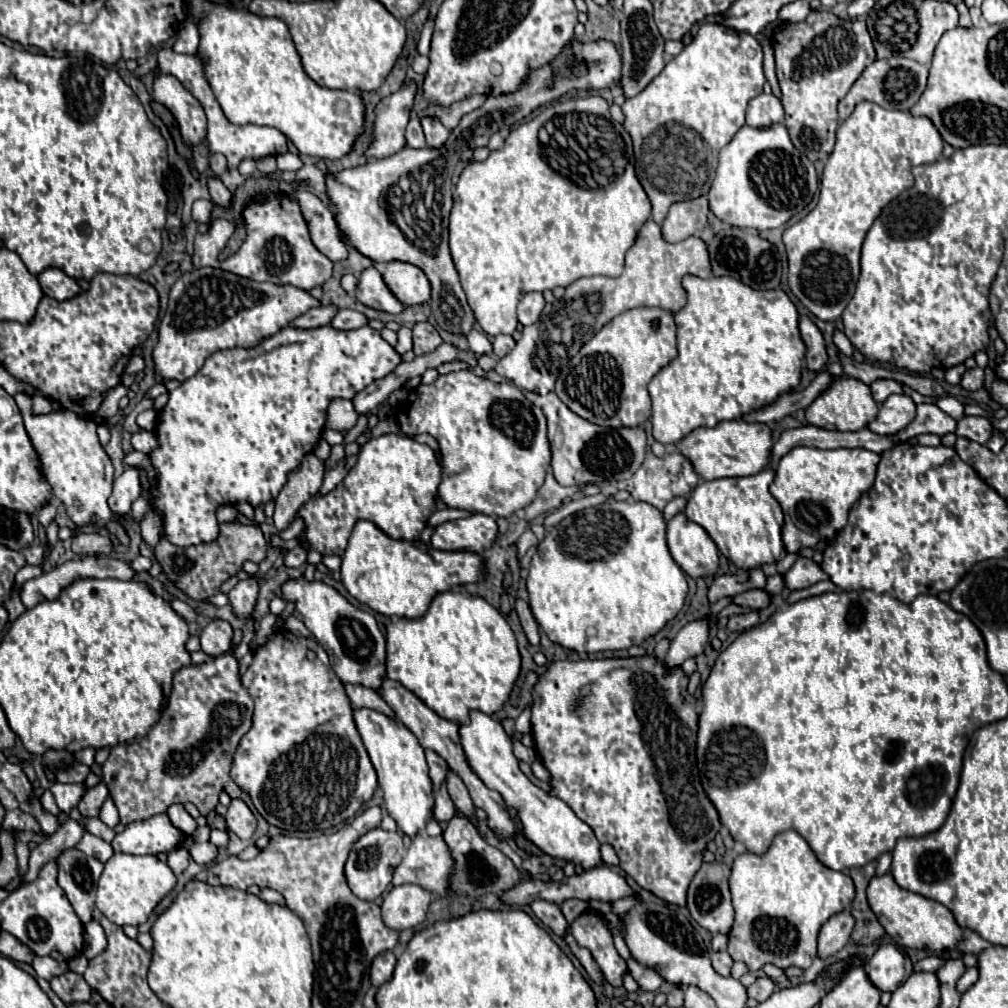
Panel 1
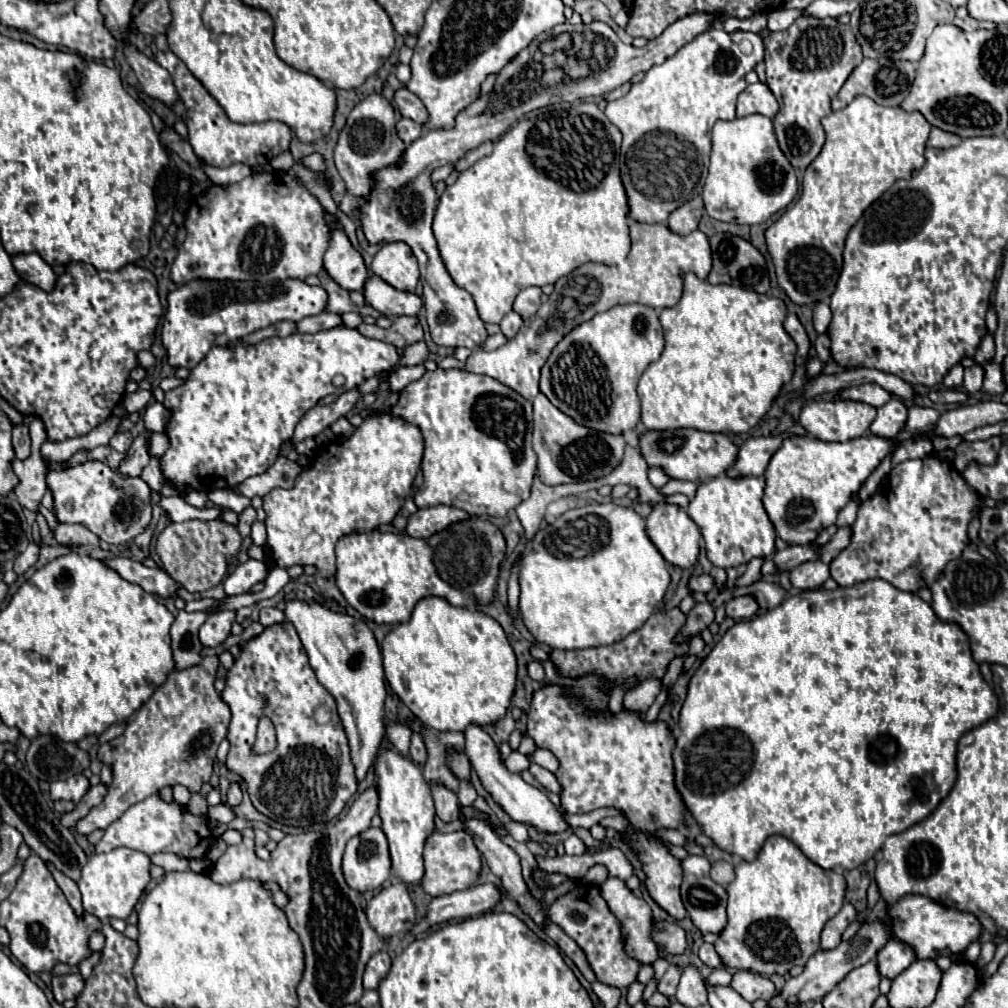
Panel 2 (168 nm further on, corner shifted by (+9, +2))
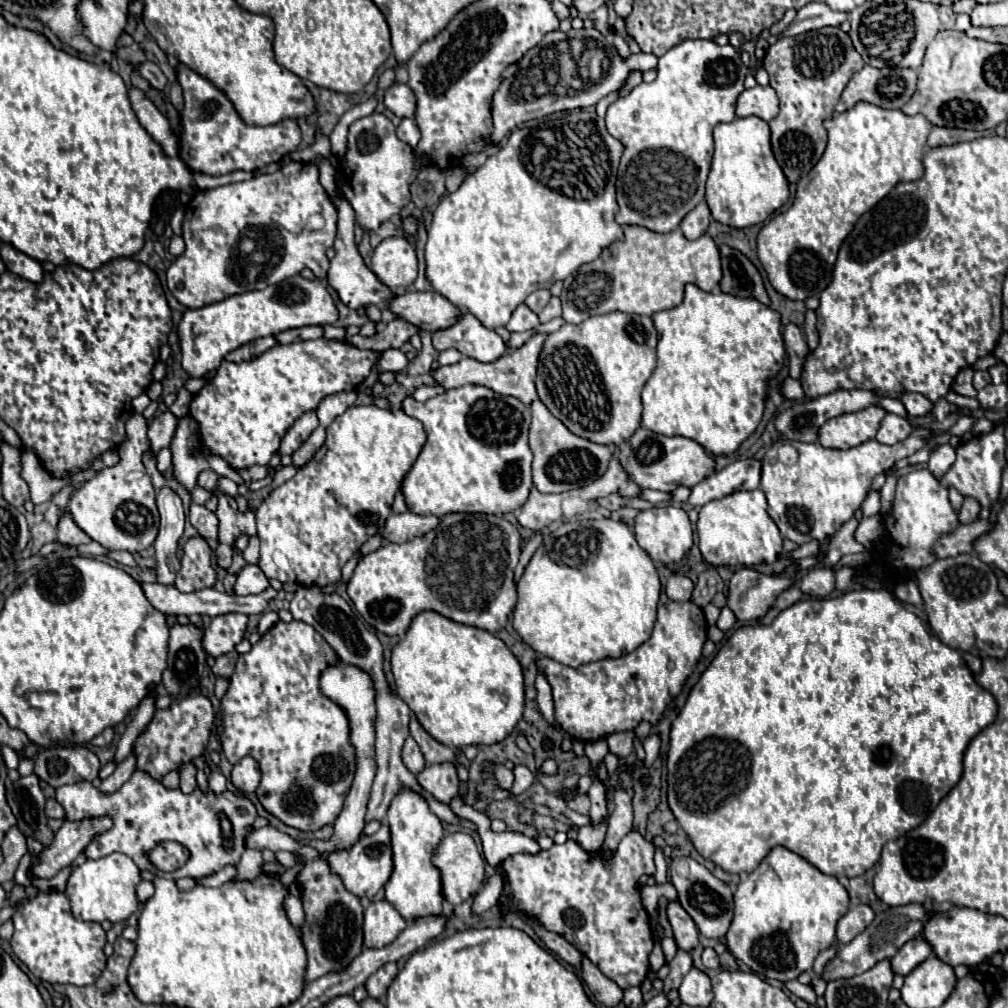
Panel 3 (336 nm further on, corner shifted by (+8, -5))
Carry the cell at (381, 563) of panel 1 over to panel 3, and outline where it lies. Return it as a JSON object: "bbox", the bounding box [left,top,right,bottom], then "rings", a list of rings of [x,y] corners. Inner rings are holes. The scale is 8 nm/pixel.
{"bbox":[348,514,520,636],"rings":[[[446,514],[434,530],[440,530],[440,538],[426,540],[420,536],[404,544],[388,542],[358,562],[354,576],[348,582],[348,596],[356,610],[370,626],[388,636],[404,636],[412,618],[424,610],[434,610],[458,624],[498,634],[506,626],[516,604],[514,568],[520,558],[520,532],[502,516],[492,514]]]}

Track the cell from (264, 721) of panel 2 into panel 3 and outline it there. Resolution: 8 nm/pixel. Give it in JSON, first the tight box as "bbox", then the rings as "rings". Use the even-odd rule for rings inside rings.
{"bbox":[232,756,260,794],"rings":[[[252,756],[242,758],[238,764],[234,764],[232,770],[232,782],[238,790],[252,794],[260,784],[260,766]]]}

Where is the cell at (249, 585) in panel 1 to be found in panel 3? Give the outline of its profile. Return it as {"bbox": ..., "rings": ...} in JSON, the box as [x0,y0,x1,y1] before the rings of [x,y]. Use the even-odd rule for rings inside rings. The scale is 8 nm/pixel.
{"bbox":[236,564,268,596],"rings":[[[246,564],[242,572],[236,578],[236,594],[246,596],[246,594],[260,594],[268,588],[268,578],[256,564]]]}

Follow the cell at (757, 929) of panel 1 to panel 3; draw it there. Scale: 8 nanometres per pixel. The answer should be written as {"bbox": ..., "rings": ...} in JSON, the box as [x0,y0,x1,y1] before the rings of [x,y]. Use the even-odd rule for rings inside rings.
{"bbox":[726,846,848,982],"rings":[[[776,846],[734,892],[734,920],[726,934],[728,950],[758,976],[788,982],[812,968],[814,958],[836,944],[836,924],[848,912],[846,888],[802,856]]]}

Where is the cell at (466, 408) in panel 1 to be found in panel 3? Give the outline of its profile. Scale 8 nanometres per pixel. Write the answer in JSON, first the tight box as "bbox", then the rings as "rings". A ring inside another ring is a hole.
{"bbox":[400,384,532,518],"rings":[[[468,384],[462,388],[446,390],[444,394],[434,396],[424,404],[408,396],[402,404],[402,410],[408,416],[420,420],[428,434],[422,452],[404,476],[400,488],[412,514],[434,514],[442,518],[452,512],[482,512],[502,516],[506,512],[514,512],[526,502],[526,496],[532,488],[532,450],[528,446],[530,408],[518,398],[502,396],[492,392],[490,388]]]}

